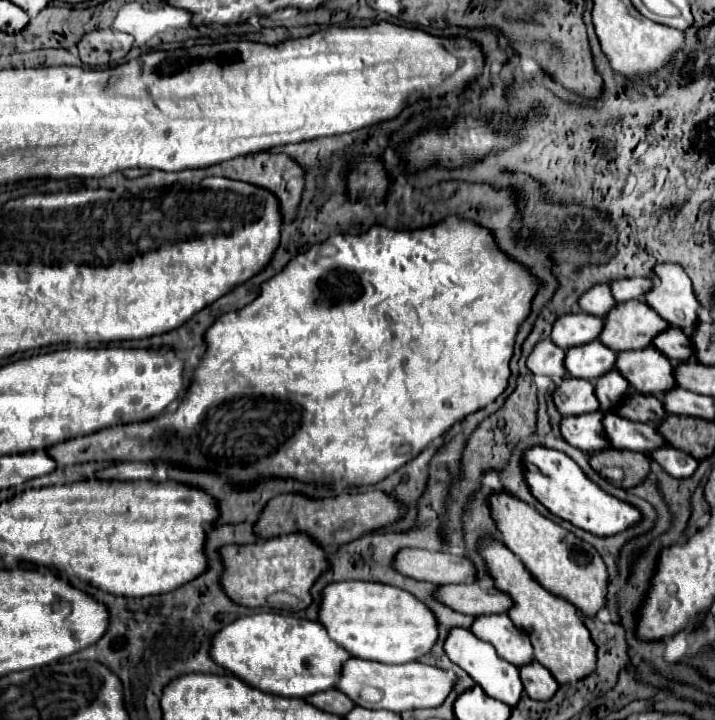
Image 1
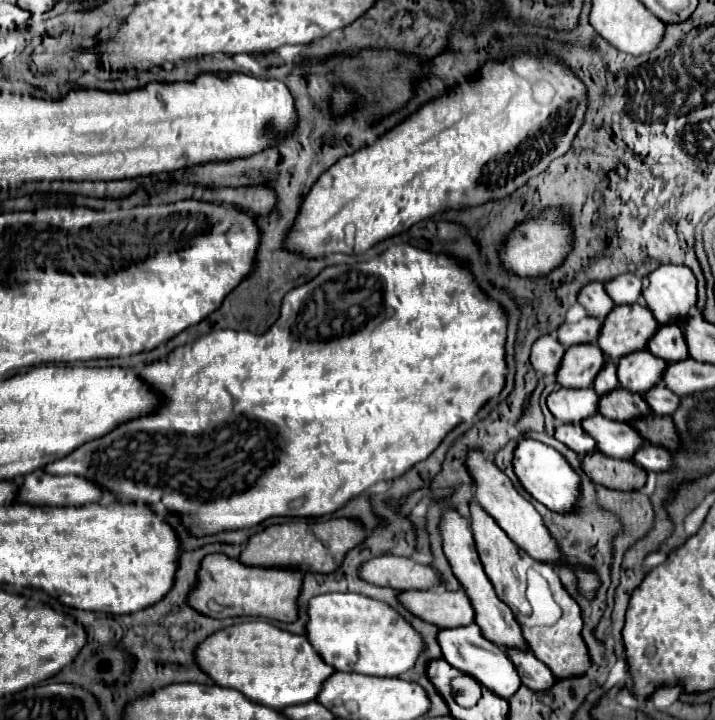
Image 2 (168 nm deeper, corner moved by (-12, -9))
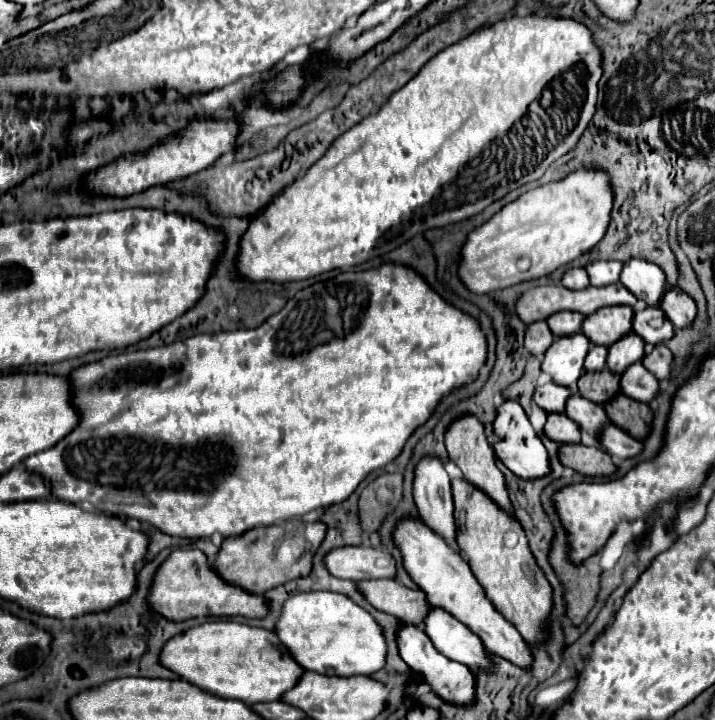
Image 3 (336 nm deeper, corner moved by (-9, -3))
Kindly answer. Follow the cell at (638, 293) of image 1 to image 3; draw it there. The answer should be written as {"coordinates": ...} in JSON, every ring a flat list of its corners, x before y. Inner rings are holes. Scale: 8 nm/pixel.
{"coordinates":[[599,260,599,262,587,264,585,270,589,274,591,286,605,286,605,284,619,282,623,264,619,260]]}

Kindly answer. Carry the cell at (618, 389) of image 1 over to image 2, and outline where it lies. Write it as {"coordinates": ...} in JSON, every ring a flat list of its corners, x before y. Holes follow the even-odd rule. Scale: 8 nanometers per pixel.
{"coordinates":[[608,360,608,366,604,366,604,372,600,372,596,376,596,382,594,382,594,390,598,396,604,396,612,390,616,390,620,386,618,382,618,376,616,376,616,366]]}

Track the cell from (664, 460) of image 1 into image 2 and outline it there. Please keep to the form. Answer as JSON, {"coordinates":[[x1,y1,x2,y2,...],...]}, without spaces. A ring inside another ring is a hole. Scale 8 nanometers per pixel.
{"coordinates":[[652,444,640,448,634,454,634,460,642,468,646,468,648,472,668,472,672,468,672,464,674,464,674,458,672,458,672,454,668,450,660,448,660,446,652,446]]}

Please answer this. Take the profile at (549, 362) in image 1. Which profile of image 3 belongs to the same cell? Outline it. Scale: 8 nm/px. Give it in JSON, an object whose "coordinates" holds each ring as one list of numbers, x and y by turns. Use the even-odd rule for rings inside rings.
{"coordinates":[[539,320,539,322,527,326,527,330,525,330,525,348,531,354,543,354,545,348,549,348,551,342,553,342,553,334,551,334,545,320]]}

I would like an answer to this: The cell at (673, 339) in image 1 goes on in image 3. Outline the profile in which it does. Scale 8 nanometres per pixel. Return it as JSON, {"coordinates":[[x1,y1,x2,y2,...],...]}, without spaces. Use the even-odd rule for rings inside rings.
{"coordinates":[[647,306,647,308,635,310,633,332,637,332,645,340,645,344,653,346,673,336,673,324,665,318,661,308]]}

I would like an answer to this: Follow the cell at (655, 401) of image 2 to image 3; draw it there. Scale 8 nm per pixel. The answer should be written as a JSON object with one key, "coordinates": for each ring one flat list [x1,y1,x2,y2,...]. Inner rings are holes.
{"coordinates":[[631,364,623,374,621,374,621,392,633,400,639,402,651,402,659,390,659,382,653,374,649,374,643,364]]}

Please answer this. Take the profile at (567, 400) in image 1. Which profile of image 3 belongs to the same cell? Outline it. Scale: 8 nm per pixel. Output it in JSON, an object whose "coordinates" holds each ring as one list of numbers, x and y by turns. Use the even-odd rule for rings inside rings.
{"coordinates":[[549,382,549,384,539,386,539,388,535,390,533,400,535,400,535,404,541,406,545,412,563,412,569,394,571,394,569,388]]}

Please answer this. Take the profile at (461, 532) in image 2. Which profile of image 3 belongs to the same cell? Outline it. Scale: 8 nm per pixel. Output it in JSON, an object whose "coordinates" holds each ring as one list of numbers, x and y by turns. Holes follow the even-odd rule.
{"coordinates":[[425,456,415,466,413,500,421,520,425,520,429,528,437,528,441,536,449,536,449,540,455,542,451,484,439,458]]}

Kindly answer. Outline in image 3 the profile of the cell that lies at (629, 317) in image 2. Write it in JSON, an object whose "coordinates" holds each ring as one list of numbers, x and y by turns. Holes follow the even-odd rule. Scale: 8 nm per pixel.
{"coordinates":[[629,306,599,308,597,312,585,316,583,334,591,340,591,344,611,346,631,330,631,320,633,308]]}

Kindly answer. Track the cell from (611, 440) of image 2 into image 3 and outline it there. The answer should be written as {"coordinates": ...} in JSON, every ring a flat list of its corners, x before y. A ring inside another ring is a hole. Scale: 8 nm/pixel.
{"coordinates":[[571,394,565,406,565,414,575,420,585,432,589,432,595,438,595,432,599,432,609,418,605,416,605,410,601,404,595,404,591,400,585,400,581,394]]}

